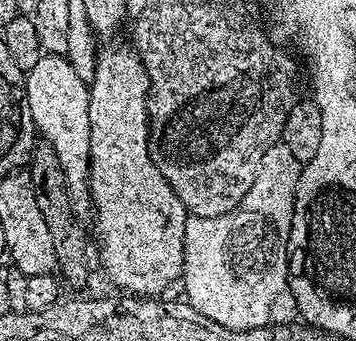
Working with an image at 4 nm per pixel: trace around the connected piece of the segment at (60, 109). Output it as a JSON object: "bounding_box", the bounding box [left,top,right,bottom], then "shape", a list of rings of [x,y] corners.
{"bounding_box":[25,53,90,211],"shape":[[[47,53],[34,68],[25,73],[28,108],[32,112],[35,131],[60,156],[64,180],[70,189],[75,211],[89,211],[90,200],[90,92],[85,77],[78,74],[73,61]]]}

